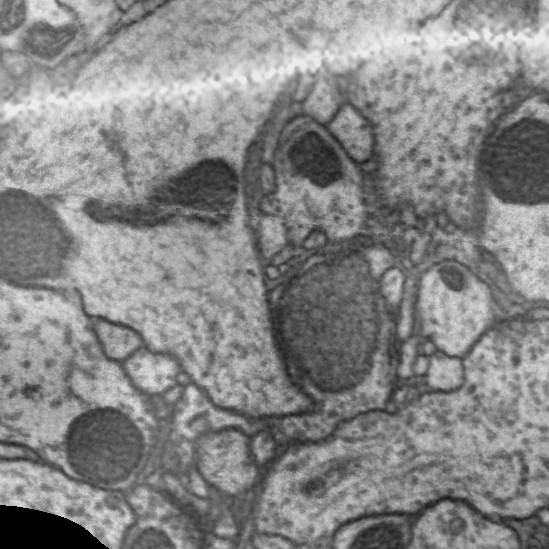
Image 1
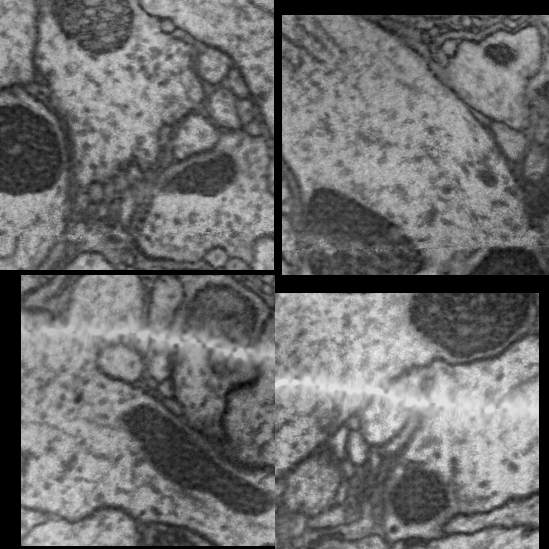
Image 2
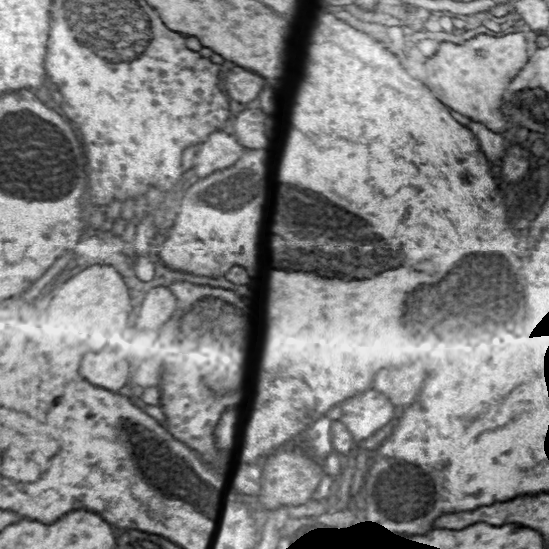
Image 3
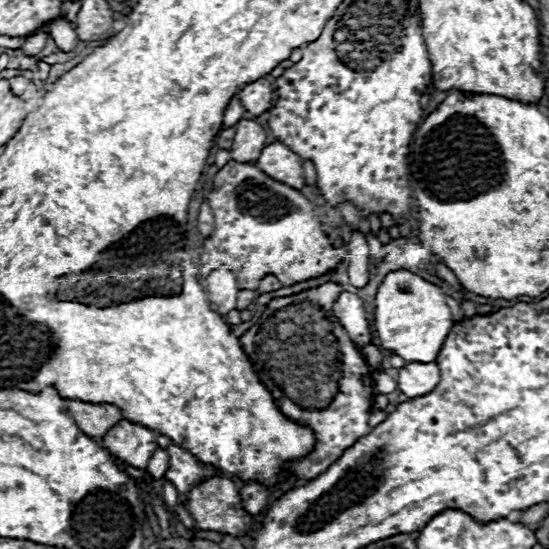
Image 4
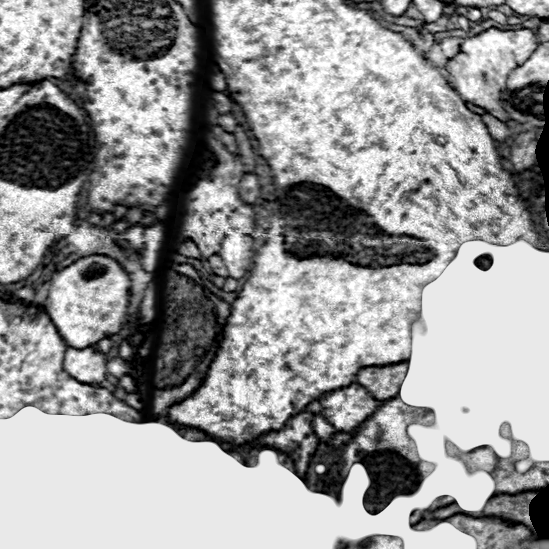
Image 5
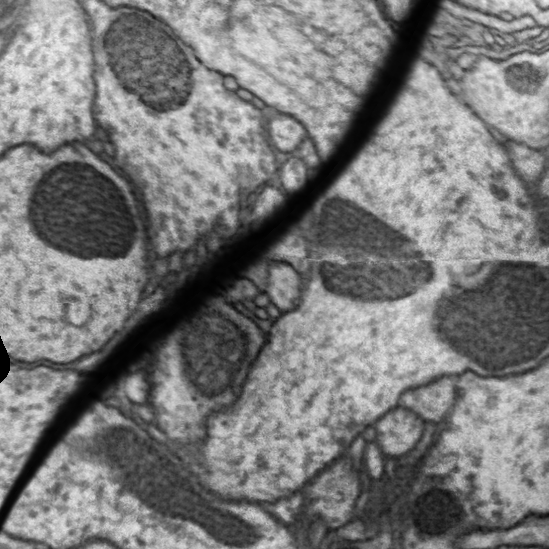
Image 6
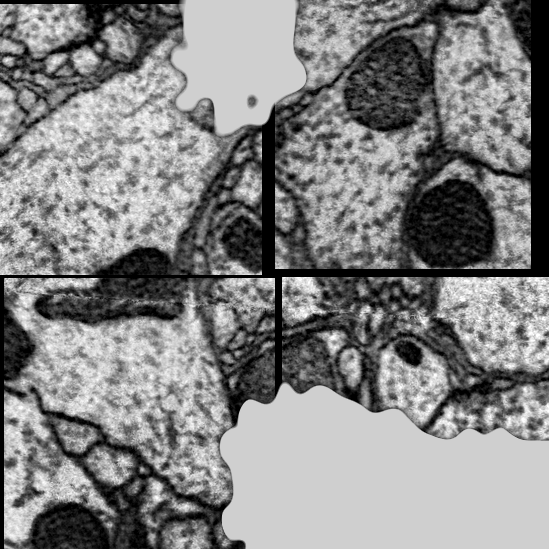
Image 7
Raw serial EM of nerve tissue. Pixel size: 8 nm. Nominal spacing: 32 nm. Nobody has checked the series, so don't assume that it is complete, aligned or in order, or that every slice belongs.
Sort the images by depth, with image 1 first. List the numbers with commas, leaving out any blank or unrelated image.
1, 7, 5, 4, 3, 2, 6

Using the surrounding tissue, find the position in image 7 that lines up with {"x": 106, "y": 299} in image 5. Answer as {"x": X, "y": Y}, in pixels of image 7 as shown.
{"x": 390, "y": 379}

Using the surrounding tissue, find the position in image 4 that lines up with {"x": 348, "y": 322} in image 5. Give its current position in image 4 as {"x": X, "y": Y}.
{"x": 125, "y": 358}

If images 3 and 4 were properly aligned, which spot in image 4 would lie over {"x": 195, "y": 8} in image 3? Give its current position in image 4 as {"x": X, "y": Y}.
{"x": 291, "y": 18}

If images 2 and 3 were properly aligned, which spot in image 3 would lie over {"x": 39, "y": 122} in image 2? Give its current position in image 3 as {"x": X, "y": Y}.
{"x": 53, "y": 130}

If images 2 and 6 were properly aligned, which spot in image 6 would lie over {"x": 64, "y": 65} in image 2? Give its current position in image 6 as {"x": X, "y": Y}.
{"x": 126, "y": 122}

